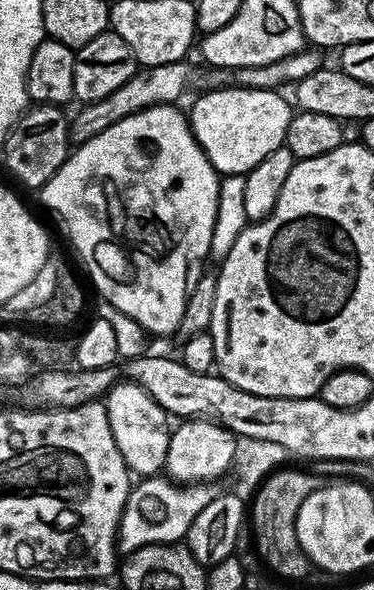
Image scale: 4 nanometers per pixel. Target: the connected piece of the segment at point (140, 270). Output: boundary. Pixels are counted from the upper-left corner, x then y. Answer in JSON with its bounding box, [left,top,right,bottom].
[41,104,220,337]

